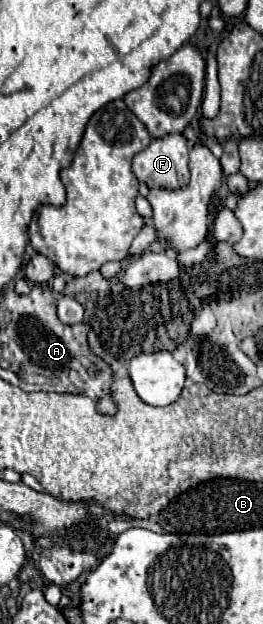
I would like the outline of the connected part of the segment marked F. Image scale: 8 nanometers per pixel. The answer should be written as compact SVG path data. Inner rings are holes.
M170 133L134 155L132 171L148 187L182 187L188 181L188 141L182 133Z

